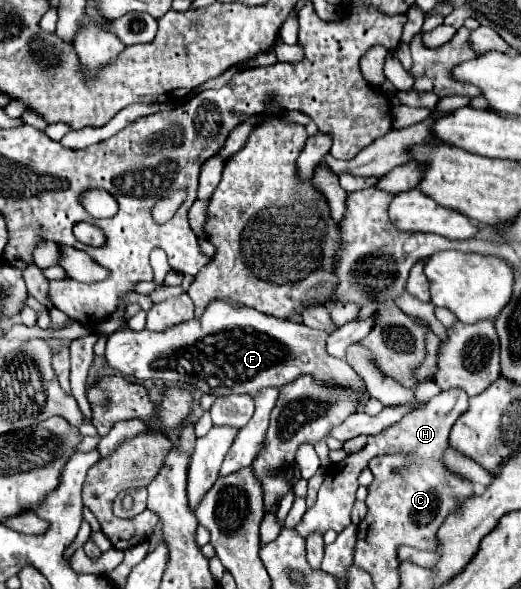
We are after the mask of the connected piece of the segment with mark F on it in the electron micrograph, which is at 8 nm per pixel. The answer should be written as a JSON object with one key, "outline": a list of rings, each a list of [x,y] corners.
{"outline":[[[214,302],[200,320],[178,324],[166,332],[134,332],[126,328],[110,334],[104,364],[124,376],[192,384],[196,390],[214,396],[252,394],[312,374],[322,382],[352,388],[366,398],[368,392],[362,378],[344,360],[326,354],[326,338],[328,332],[324,330],[312,330],[304,324],[272,318],[252,308]]]}

